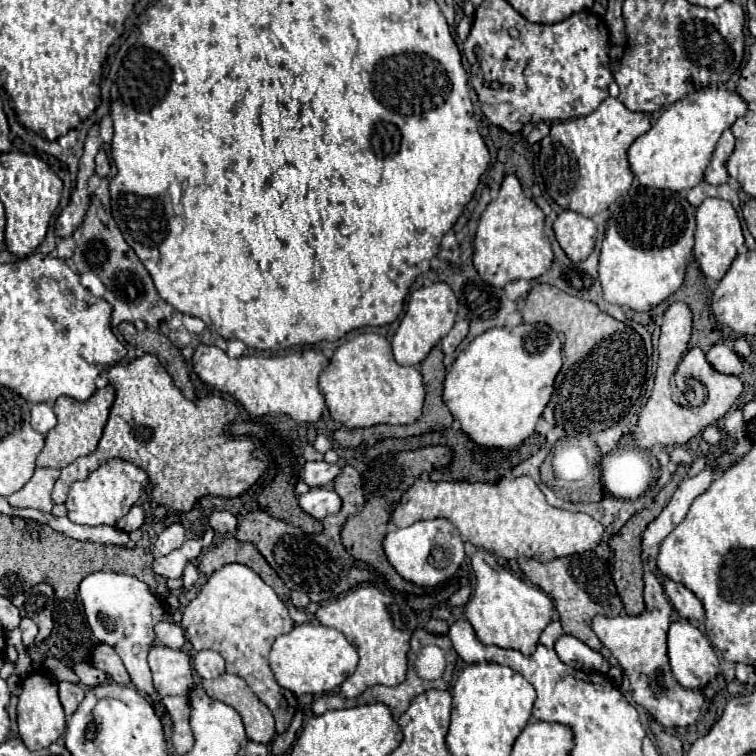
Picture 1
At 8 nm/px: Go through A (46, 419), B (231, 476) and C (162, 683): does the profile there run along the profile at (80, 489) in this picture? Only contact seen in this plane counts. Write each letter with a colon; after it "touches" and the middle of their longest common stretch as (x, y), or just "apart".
A: apart
B: touches (102, 465)
C: apart

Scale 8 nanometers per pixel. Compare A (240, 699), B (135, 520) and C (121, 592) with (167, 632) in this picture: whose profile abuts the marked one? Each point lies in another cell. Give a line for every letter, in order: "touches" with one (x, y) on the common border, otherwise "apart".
A: apart
B: apart
C: touches (155, 626)

